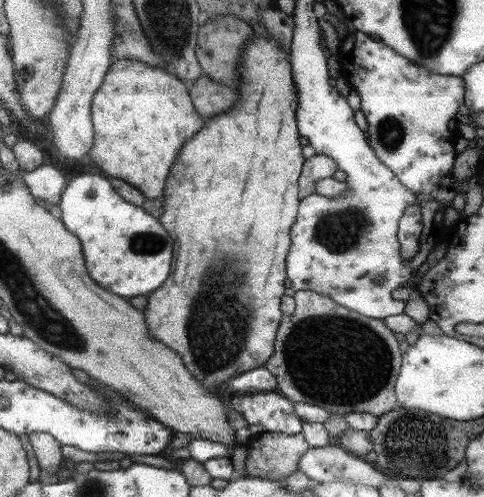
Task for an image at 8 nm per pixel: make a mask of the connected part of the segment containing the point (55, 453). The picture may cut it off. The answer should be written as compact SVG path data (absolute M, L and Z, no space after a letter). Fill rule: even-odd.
M46 432L29 434L29 440L36 453L39 468L42 468L48 474L57 474L60 468L63 468L62 444L52 434Z

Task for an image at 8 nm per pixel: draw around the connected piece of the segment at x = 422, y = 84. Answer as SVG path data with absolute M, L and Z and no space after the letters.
M356 30L342 39L338 51L342 63L342 76L351 89L356 89L361 99L361 110L368 120L368 136L375 154L398 176L408 190L412 190L420 202L436 200L446 207L458 192L464 179L454 175L456 150L452 146L452 132L448 122L454 119L459 106L466 101L466 83L462 77L436 74L416 65L396 50L373 36Z

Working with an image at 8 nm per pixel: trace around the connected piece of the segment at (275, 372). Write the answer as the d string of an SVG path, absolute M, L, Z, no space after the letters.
M311 290L296 291L293 297L295 311L284 317L275 337L275 354L265 363L265 367L278 380L278 392L294 403L320 406L339 416L361 412L380 417L390 412L396 406L396 378L400 364L403 364L402 352L391 327L383 319L360 316L358 312L340 306L335 299Z

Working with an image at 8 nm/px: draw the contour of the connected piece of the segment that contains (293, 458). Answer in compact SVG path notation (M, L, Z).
M262 432L243 435L248 446L246 476L280 481L298 470L303 454L311 448L302 433Z

